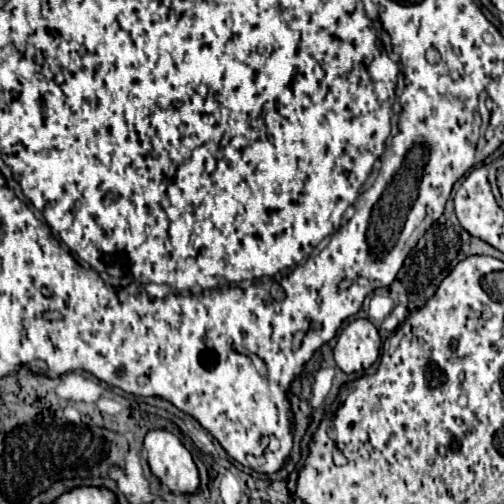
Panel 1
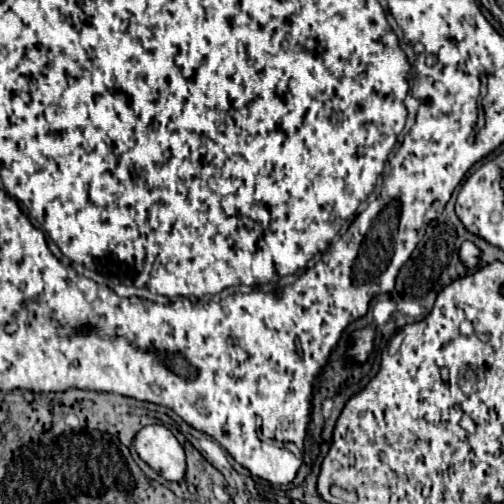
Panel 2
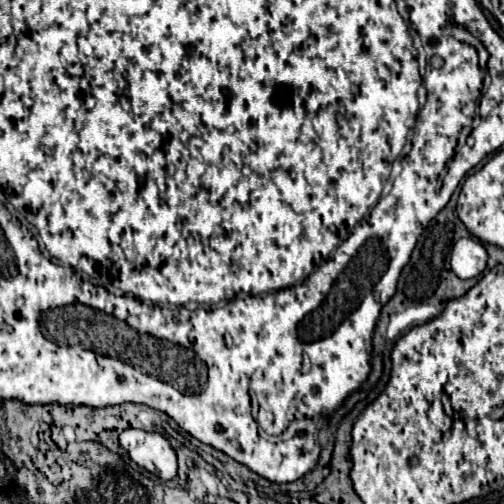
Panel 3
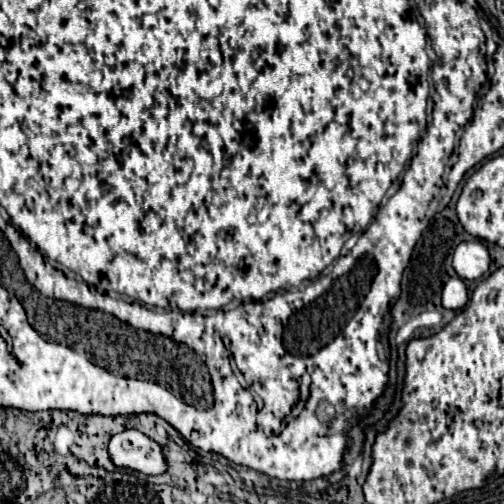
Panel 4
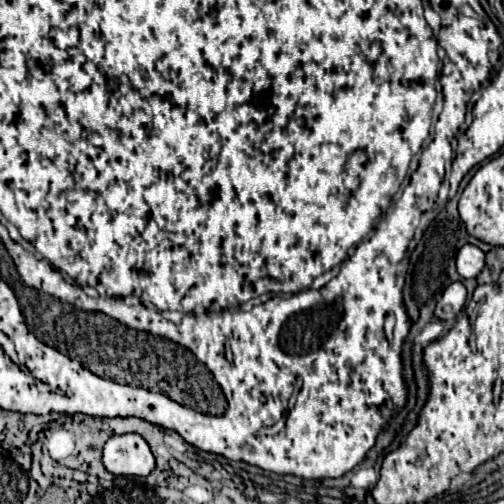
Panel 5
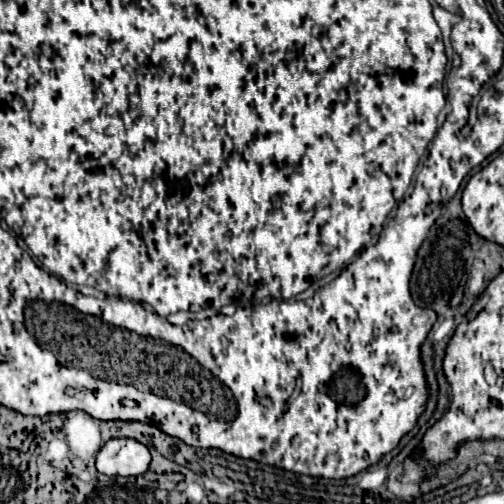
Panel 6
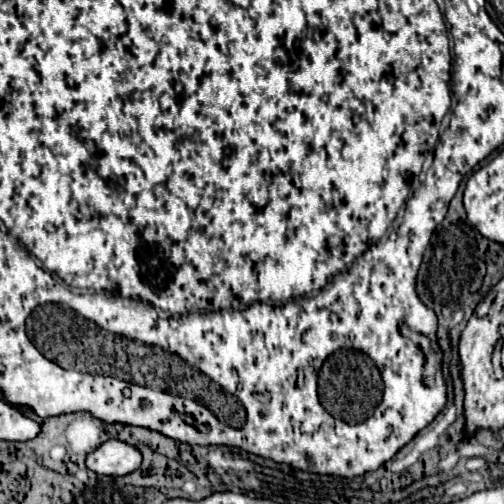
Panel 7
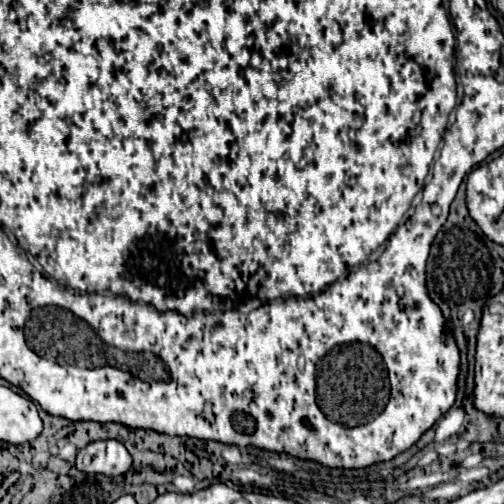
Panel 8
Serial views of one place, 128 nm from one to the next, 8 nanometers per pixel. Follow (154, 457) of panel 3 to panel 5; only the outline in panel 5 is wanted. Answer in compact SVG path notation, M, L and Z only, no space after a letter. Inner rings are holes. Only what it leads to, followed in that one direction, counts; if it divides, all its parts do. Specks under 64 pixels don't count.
M134 432L112 436L104 446L102 462L112 474L148 476L156 468L148 442Z

